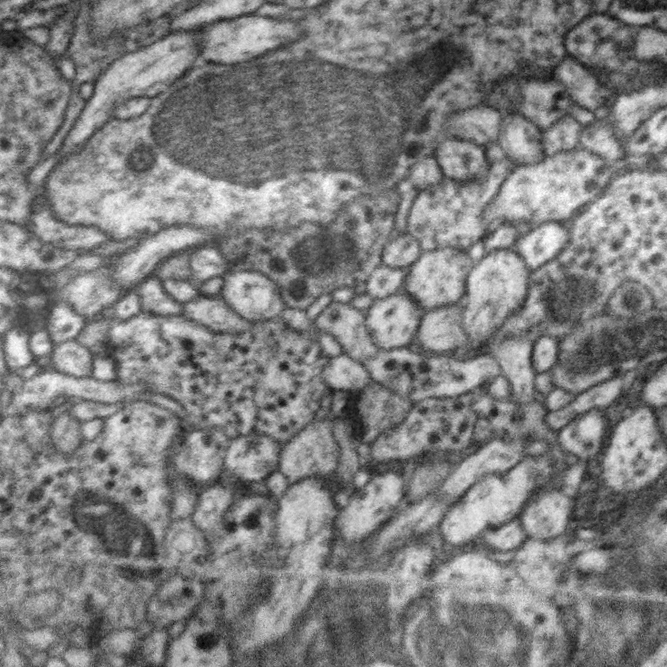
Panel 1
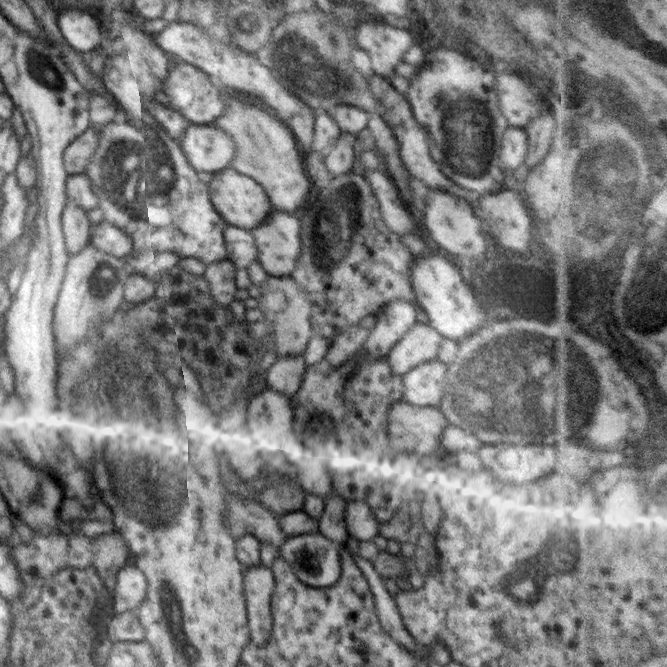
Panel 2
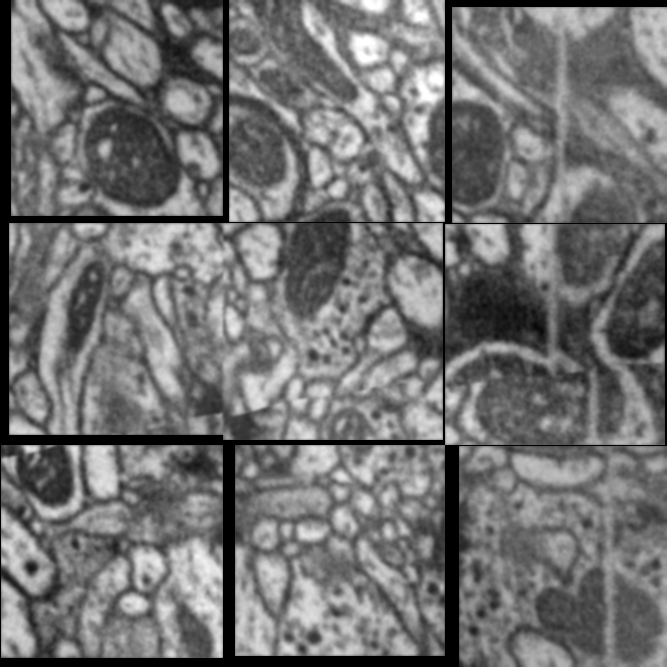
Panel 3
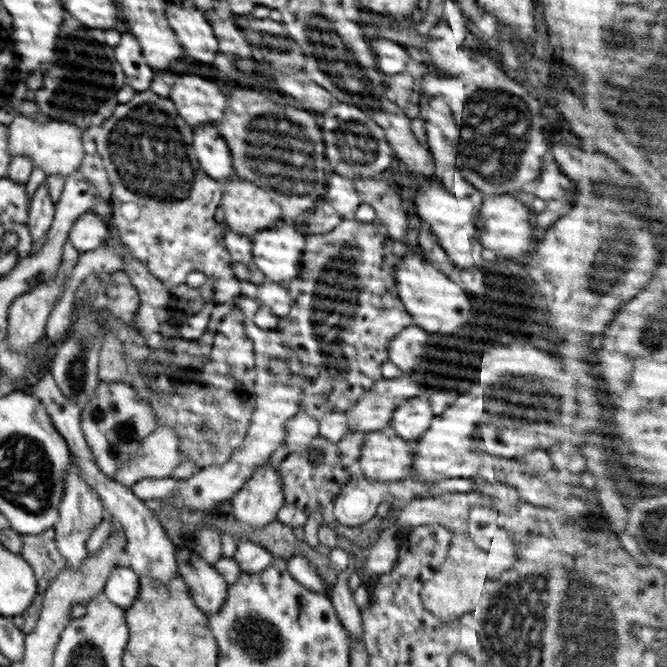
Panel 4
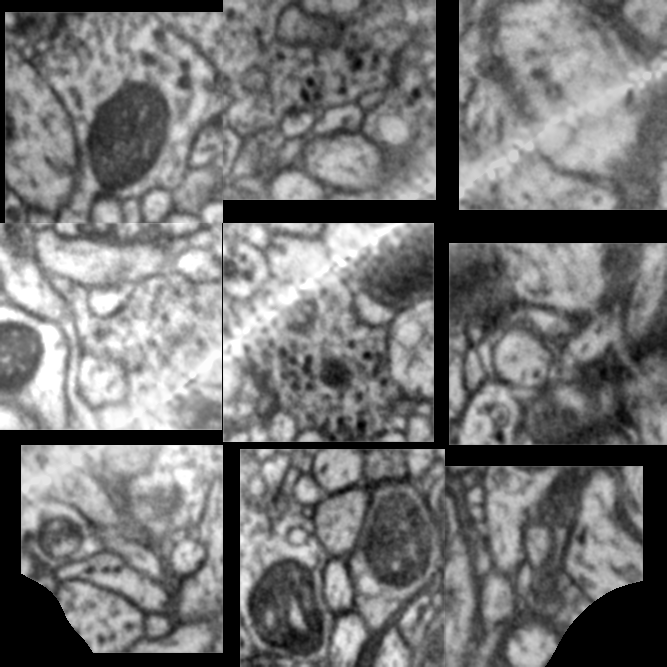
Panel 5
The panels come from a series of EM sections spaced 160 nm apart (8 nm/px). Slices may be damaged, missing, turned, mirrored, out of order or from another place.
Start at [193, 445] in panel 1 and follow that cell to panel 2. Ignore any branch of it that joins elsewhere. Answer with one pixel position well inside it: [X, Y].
[410, 428]

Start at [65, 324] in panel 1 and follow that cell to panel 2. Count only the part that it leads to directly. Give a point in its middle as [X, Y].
[313, 558]

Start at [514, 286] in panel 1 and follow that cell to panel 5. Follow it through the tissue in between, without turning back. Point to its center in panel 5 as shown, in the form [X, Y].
[337, 583]

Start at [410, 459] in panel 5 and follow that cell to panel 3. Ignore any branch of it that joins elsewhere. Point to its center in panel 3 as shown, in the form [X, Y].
[320, 166]

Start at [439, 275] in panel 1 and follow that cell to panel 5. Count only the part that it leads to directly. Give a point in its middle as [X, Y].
[338, 517]

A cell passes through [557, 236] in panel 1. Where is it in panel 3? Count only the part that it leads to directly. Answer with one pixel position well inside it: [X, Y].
[189, 104]

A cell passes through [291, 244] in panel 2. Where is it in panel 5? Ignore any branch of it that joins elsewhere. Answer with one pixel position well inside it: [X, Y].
[337, 466]

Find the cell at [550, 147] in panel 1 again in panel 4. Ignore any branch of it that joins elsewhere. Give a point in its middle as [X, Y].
[57, 147]

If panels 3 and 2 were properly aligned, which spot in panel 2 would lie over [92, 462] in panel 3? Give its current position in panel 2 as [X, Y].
[85, 490]

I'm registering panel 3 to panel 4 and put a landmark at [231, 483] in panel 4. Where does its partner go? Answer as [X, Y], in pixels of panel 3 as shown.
[273, 461]

